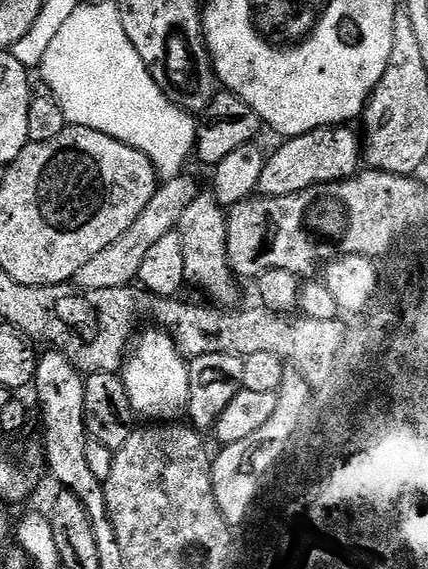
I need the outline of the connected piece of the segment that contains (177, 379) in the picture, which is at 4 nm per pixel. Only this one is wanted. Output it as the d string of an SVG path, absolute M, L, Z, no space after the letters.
M162 329L147 331L138 336L129 358L121 371L127 386L129 401L136 416L147 421L175 421L187 409L191 392L191 369L188 360L180 355L171 336Z

